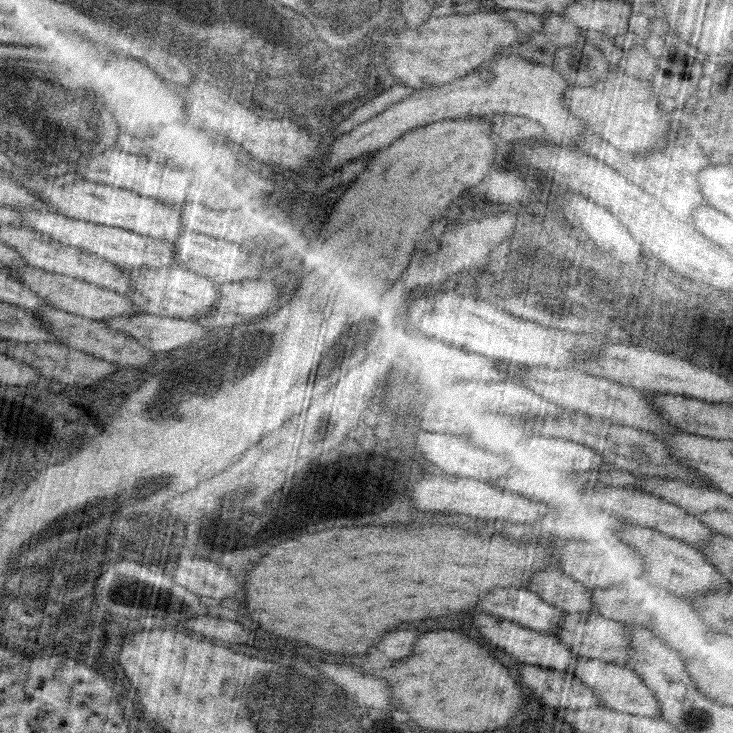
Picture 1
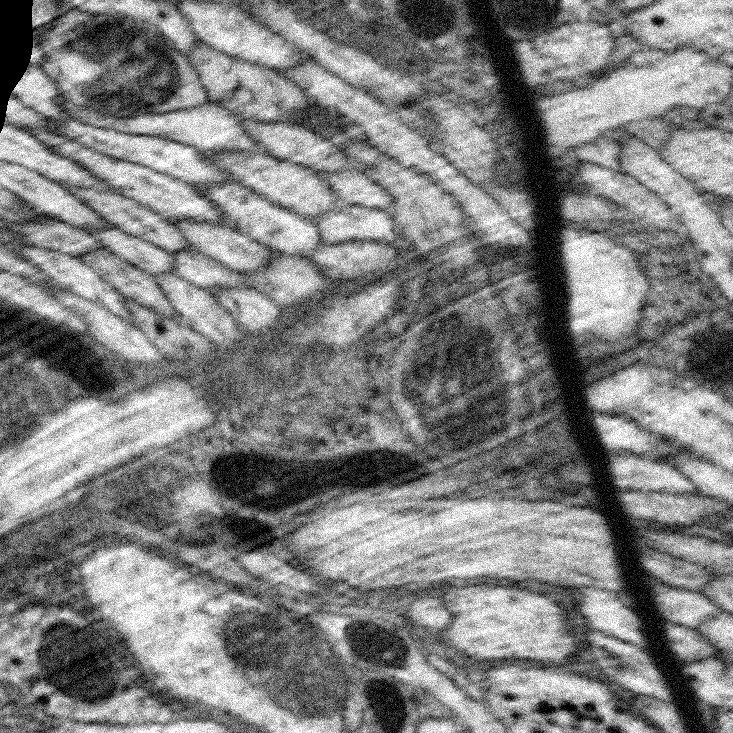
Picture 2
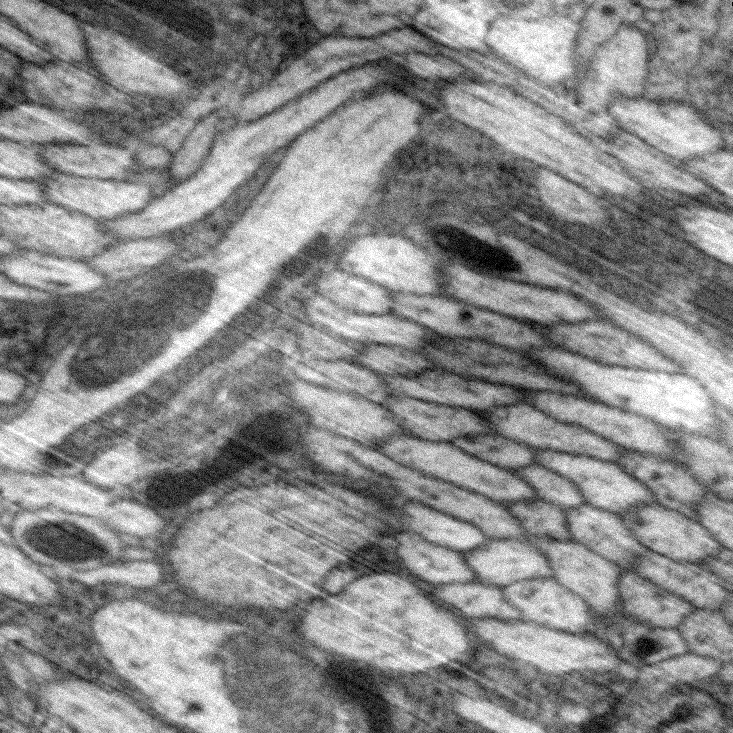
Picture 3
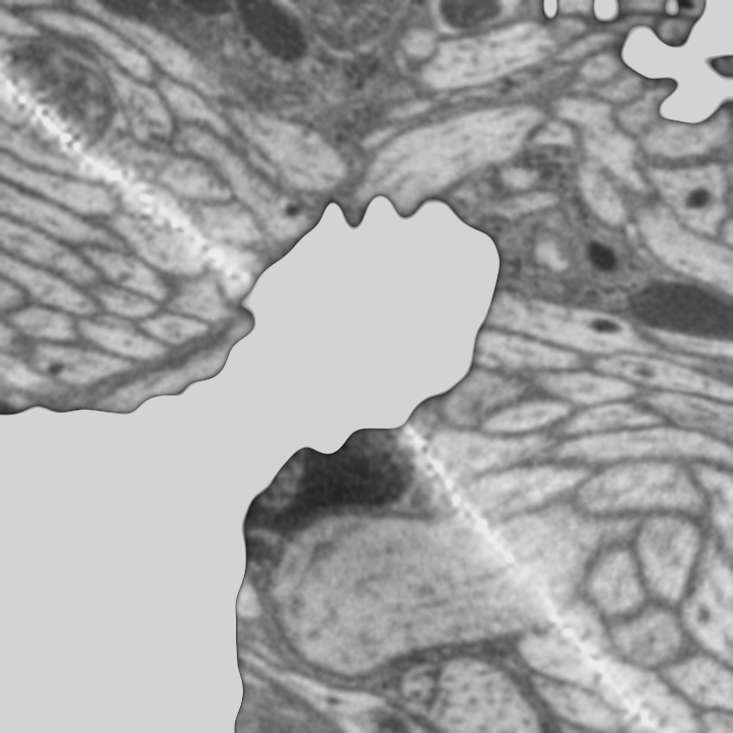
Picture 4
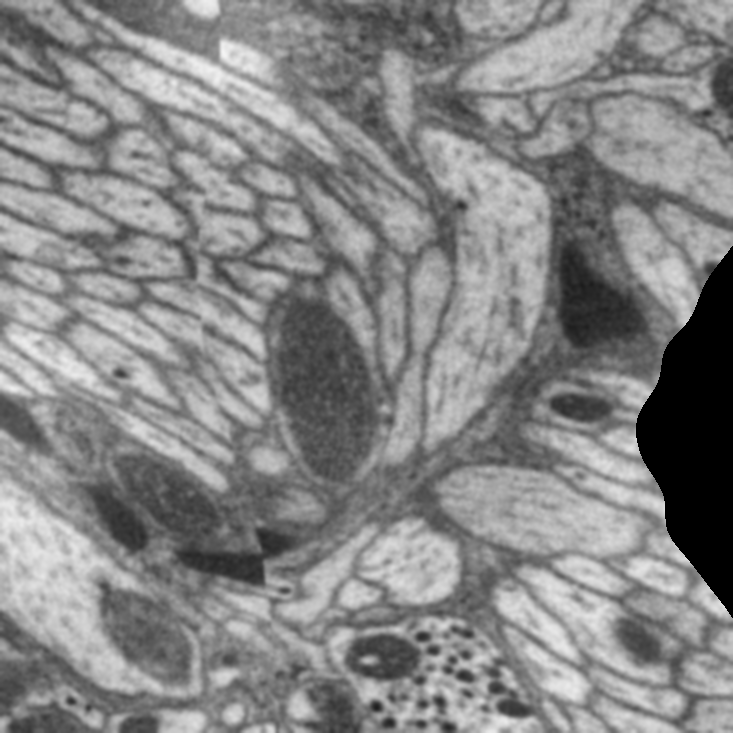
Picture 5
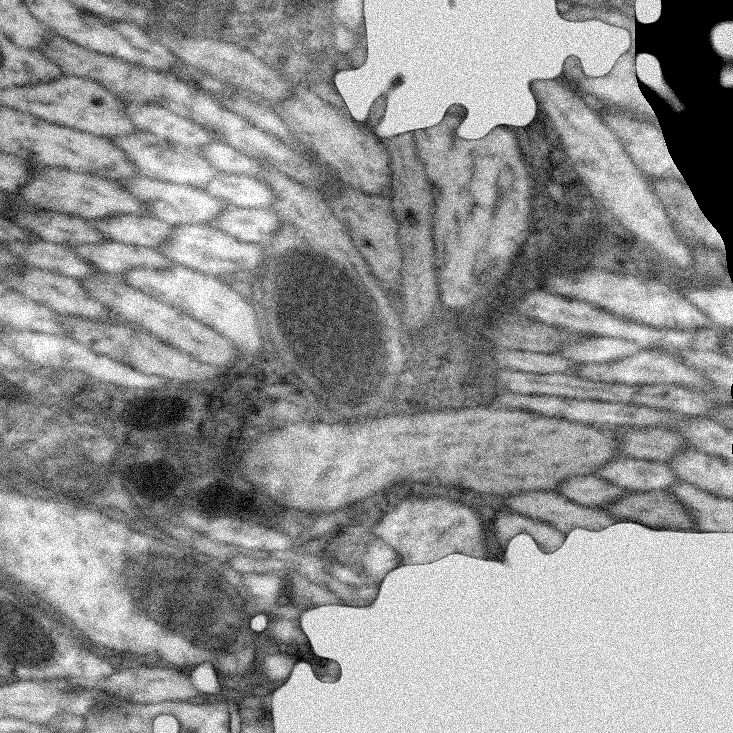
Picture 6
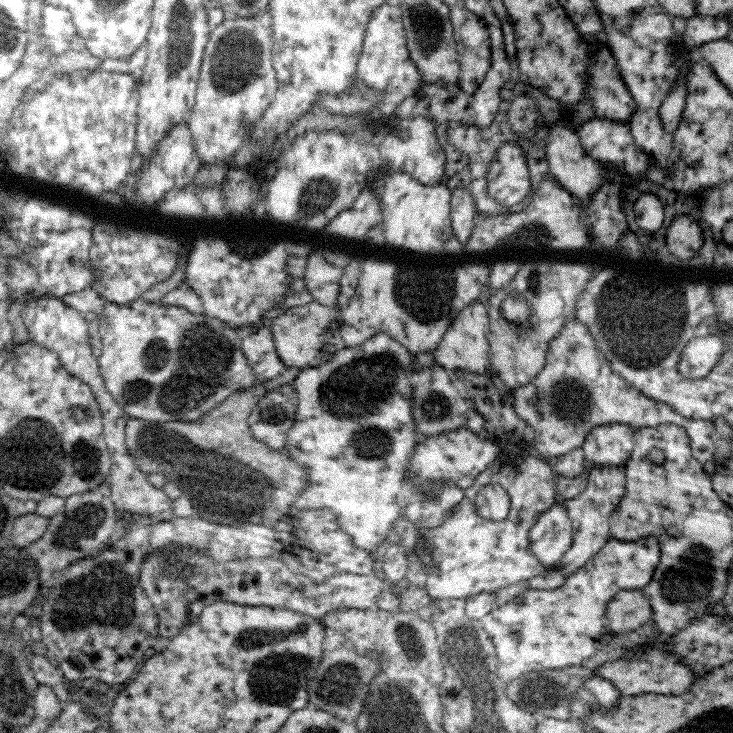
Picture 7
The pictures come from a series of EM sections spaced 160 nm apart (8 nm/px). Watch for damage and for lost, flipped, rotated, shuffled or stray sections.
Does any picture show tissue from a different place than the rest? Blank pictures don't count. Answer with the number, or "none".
7

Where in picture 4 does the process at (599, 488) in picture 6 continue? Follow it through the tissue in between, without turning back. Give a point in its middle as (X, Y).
(614, 584)

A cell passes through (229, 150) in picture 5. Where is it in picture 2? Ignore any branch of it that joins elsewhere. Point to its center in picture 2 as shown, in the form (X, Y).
(290, 142)

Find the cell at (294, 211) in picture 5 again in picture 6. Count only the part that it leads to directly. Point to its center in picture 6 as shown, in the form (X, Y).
(247, 192)

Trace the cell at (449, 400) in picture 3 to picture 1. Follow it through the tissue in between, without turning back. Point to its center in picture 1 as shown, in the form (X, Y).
(556, 453)

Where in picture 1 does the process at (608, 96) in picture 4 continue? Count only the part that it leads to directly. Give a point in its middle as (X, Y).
(583, 66)

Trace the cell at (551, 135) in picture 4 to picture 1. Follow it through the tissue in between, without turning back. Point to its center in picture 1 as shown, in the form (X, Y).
(509, 129)

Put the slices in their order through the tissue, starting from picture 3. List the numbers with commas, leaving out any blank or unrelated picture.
3, 1, 4, 2, 6, 5

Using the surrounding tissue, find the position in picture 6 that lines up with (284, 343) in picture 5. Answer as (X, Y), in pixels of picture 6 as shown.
(288, 303)

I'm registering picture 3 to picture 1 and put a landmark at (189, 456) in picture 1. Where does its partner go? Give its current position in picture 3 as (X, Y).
(131, 407)

